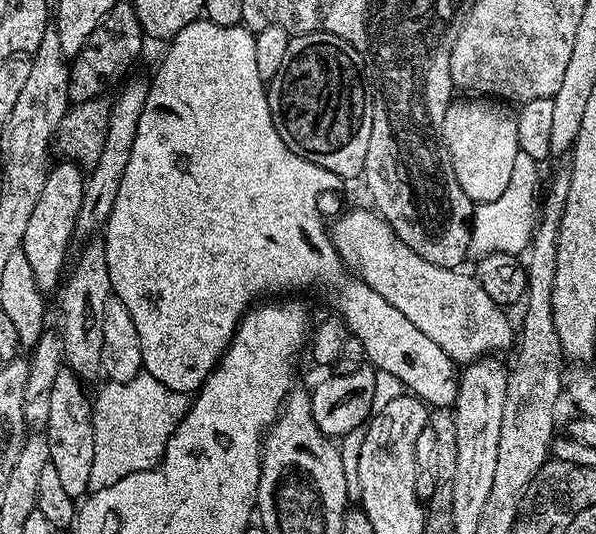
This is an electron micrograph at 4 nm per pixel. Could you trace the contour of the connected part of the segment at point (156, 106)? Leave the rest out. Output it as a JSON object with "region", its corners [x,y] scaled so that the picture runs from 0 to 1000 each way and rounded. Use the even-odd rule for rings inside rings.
{"region":[[[341,32],[327,36],[319,47],[312,47],[290,69],[280,82],[282,97],[275,103],[275,112],[268,118],[268,127],[262,133],[262,142],[253,142],[248,159],[248,180],[245,182],[245,204],[238,204],[238,219],[232,219],[232,249],[225,249],[225,287],[218,287],[218,303],[211,307],[211,324],[205,324],[205,346],[198,346],[198,371],[191,375],[191,391],[185,399],[178,423],[171,433],[171,453],[178,466],[178,496],[185,504],[185,534],[188,536],[188,552],[205,564],[205,571],[211,571],[211,579],[218,586],[218,596],[225,601],[225,616],[232,616],[232,639],[238,646],[238,676],[242,678],[240,693],[252,706],[258,706],[265,713],[272,713],[272,721],[279,721],[287,732],[305,732],[310,736],[327,736],[334,732],[336,723],[349,712],[356,693],[362,682],[369,678],[376,667],[376,655],[389,642],[389,633],[396,622],[396,614],[403,610],[404,597],[409,596],[413,584],[435,562],[438,556],[470,556],[478,549],[497,549],[490,545],[510,545],[515,537],[539,537],[547,551],[557,558],[557,567],[562,581],[567,584],[577,607],[584,610],[586,622],[601,631],[601,639],[607,639],[607,654],[611,655],[612,674],[631,695],[646,695],[654,699],[659,706],[668,706],[668,713],[674,713],[674,721],[690,738],[696,740],[700,747],[708,749],[713,758],[725,766],[752,766],[763,757],[765,738],[768,736],[768,721],[772,719],[772,706],[768,700],[768,682],[758,674],[748,661],[748,654],[742,654],[742,646],[735,646],[728,639],[721,639],[721,631],[715,631],[715,624],[708,624],[708,616],[701,616],[701,609],[693,609],[669,579],[661,579],[661,571],[654,571],[654,564],[648,564],[648,556],[641,556],[641,549],[628,549],[628,541],[621,541],[621,534],[609,530],[602,519],[592,519],[581,506],[570,476],[564,472],[564,461],[557,455],[557,444],[552,427],[544,425],[544,410],[537,404],[537,371],[542,369],[549,358],[564,358],[574,350],[574,339],[560,324],[554,324],[547,316],[540,316],[534,309],[527,309],[520,301],[513,301],[507,294],[500,294],[487,279],[487,272],[480,272],[480,264],[473,264],[473,257],[466,257],[466,242],[460,242],[460,227],[453,212],[453,197],[450,195],[450,174],[446,169],[446,152],[440,144],[433,144],[433,120],[426,109],[426,77],[430,75],[428,64],[418,58],[414,51],[404,47],[401,51],[374,51],[372,47],[359,47],[359,39],[344,36]]]}

